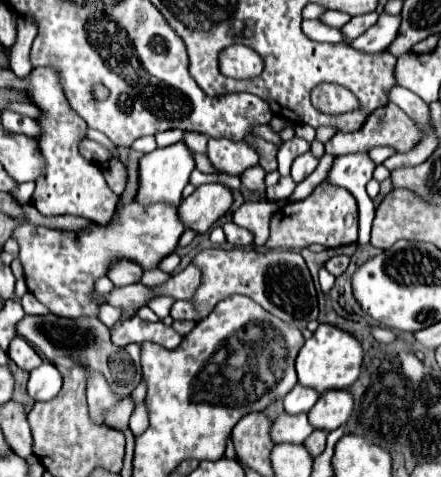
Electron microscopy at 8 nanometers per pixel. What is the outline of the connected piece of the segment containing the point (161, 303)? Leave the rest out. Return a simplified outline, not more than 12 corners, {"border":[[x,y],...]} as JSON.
{"border":[[157,297],[149,302],[160,319],[170,314],[175,300],[171,297]]}

